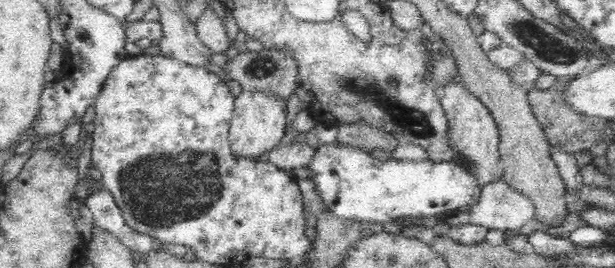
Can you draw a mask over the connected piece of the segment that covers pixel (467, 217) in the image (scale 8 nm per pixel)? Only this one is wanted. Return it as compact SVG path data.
M499 178L495 182L489 182L482 187L481 200L479 204L471 207L468 212L452 212L446 218L446 223L452 226L462 224L478 224L485 228L502 230L503 232L517 231L534 218L534 204L527 198L525 193L515 190L505 180Z

